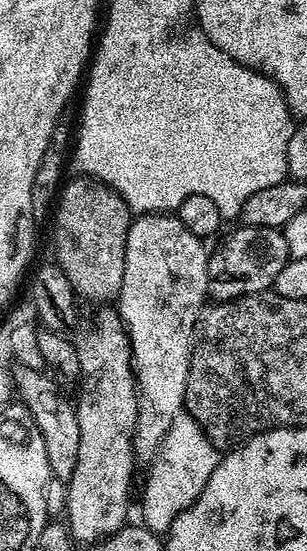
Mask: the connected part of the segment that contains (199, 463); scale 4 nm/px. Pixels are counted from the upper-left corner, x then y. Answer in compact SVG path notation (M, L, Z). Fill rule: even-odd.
M184 411L178 413L150 462L151 470L147 473L147 483L143 487L142 524L160 535L166 534L172 523L205 491L205 483L209 483L209 475L217 467L220 450L207 436L205 431Z

